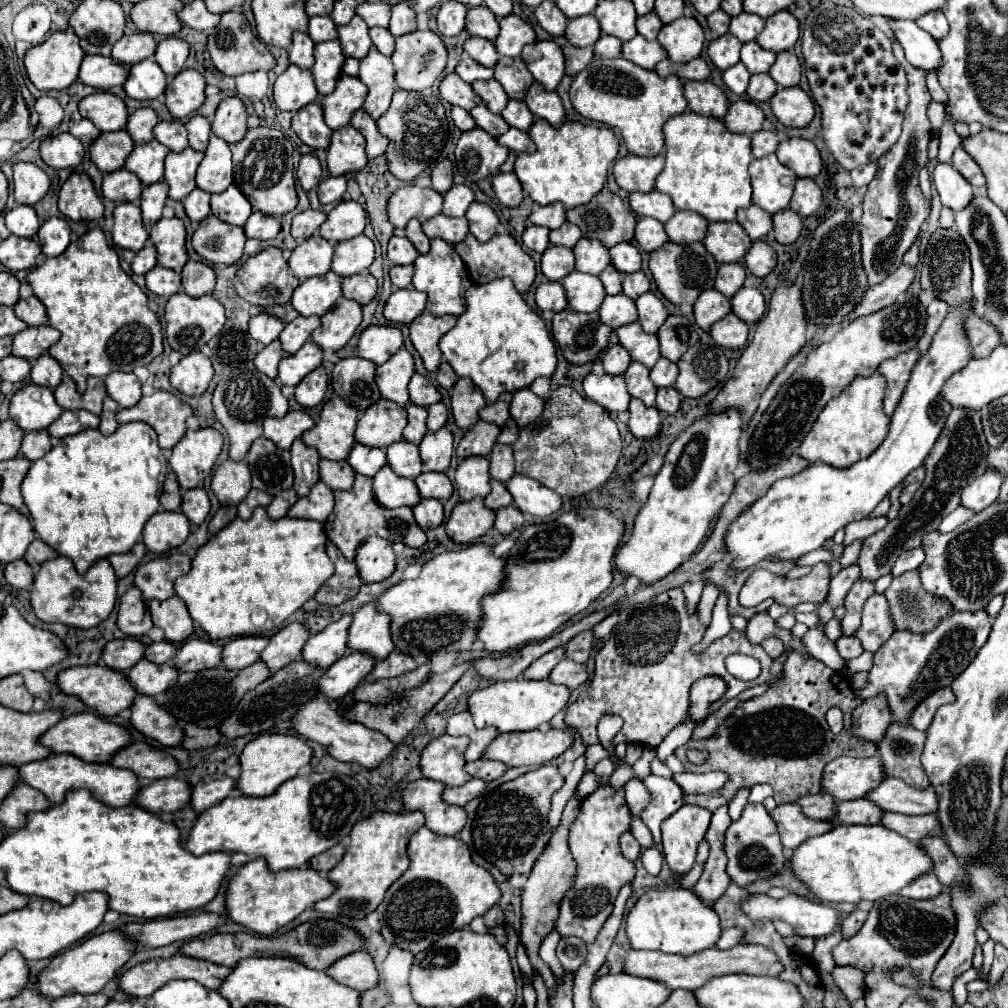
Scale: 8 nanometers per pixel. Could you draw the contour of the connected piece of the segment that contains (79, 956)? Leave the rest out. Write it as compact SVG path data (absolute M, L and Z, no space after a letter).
M108 931L100 935L92 935L80 945L66 949L64 953L56 955L38 975L38 993L46 999L58 999L70 993L100 993L108 981L112 981L118 969L130 959L134 953L134 943L128 941L120 931Z

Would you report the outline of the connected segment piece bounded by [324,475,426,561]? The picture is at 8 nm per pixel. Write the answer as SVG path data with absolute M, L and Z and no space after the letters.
M356 475L356 483L350 491L334 491L334 511L324 523L328 539L344 553L348 561L354 561L356 547L370 535L378 535L382 539L388 539L392 543L402 541L410 547L422 547L426 543L426 533L416 525L412 509L410 507L398 507L398 509L386 509L380 503L376 503L372 493L372 479L364 475Z

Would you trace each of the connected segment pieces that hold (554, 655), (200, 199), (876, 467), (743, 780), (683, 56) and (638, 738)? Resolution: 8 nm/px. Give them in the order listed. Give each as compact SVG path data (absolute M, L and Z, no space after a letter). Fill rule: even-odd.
M556 647L550 653L542 655L540 659L536 659L526 671L524 671L524 679L548 679L550 671L554 669L554 665L564 659L564 649Z
M194 189L182 203L190 221L200 223L210 215L210 193L204 193L202 189Z
M970 303L954 307L938 333L932 339L928 353L916 363L904 395L890 417L890 431L882 445L866 459L854 463L848 469L834 469L830 465L818 463L810 465L794 477L776 481L764 497L748 505L734 523L730 523L724 545L730 555L728 569L740 573L750 565L764 559L794 561L818 547L834 533L852 521L860 521L872 513L872 509L888 495L888 491L898 485L910 471L918 469L928 457L934 441L938 439L946 417L952 407L942 399L940 389L944 381L966 367L972 359L966 335L964 335L964 313L970 311Z
M790 653L784 665L784 679L770 687L764 695L742 701L724 723L718 725L716 733L708 739L690 739L684 747L678 747L674 755L686 765L686 771L706 773L706 771L724 771L728 773L728 781L722 789L702 795L684 793L684 803L692 803L704 807L708 811L718 809L720 805L730 803L742 787L754 787L756 783L768 783L774 787L774 801L792 803L802 795L814 795L822 791L822 771L826 763L840 755L848 757L872 757L876 753L876 745L862 741L862 749L852 749L852 737L848 733L834 735L826 725L826 711L832 707L842 709L846 729L852 729L850 715L862 703L852 693L850 683L844 675L832 671L818 659L804 661L798 653ZM698 747L710 753L708 761L700 767L692 765L686 759L686 751Z
M680 17L660 29L658 43L674 63L688 63L702 53L704 29L694 17Z
M682 589L664 591L650 601L636 605L624 621L618 621L612 635L604 641L604 647L596 655L596 669L594 677L586 689L584 697L578 697L566 709L566 725L572 727L580 737L582 743L588 747L596 743L596 725L602 715L620 715L624 719L624 727L612 739L614 745L622 743L642 743L646 747L658 747L662 739L686 719L690 701L690 685L706 675L718 675L726 679L728 691L726 697L712 705L710 711L716 711L724 701L736 697L740 691L768 683L770 681L770 665L772 659L762 651L760 645L750 645L746 633L730 631L726 637L714 641L702 655L694 655L690 651L692 645L702 641L706 627L698 621L696 615L686 613L686 601ZM732 653L754 655L762 671L754 681L740 681L732 679L724 667L724 659Z

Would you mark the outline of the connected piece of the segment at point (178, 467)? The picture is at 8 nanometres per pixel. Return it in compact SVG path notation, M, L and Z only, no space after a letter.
M212 427L184 433L168 459L184 491L198 487L210 475L222 447L224 437Z

